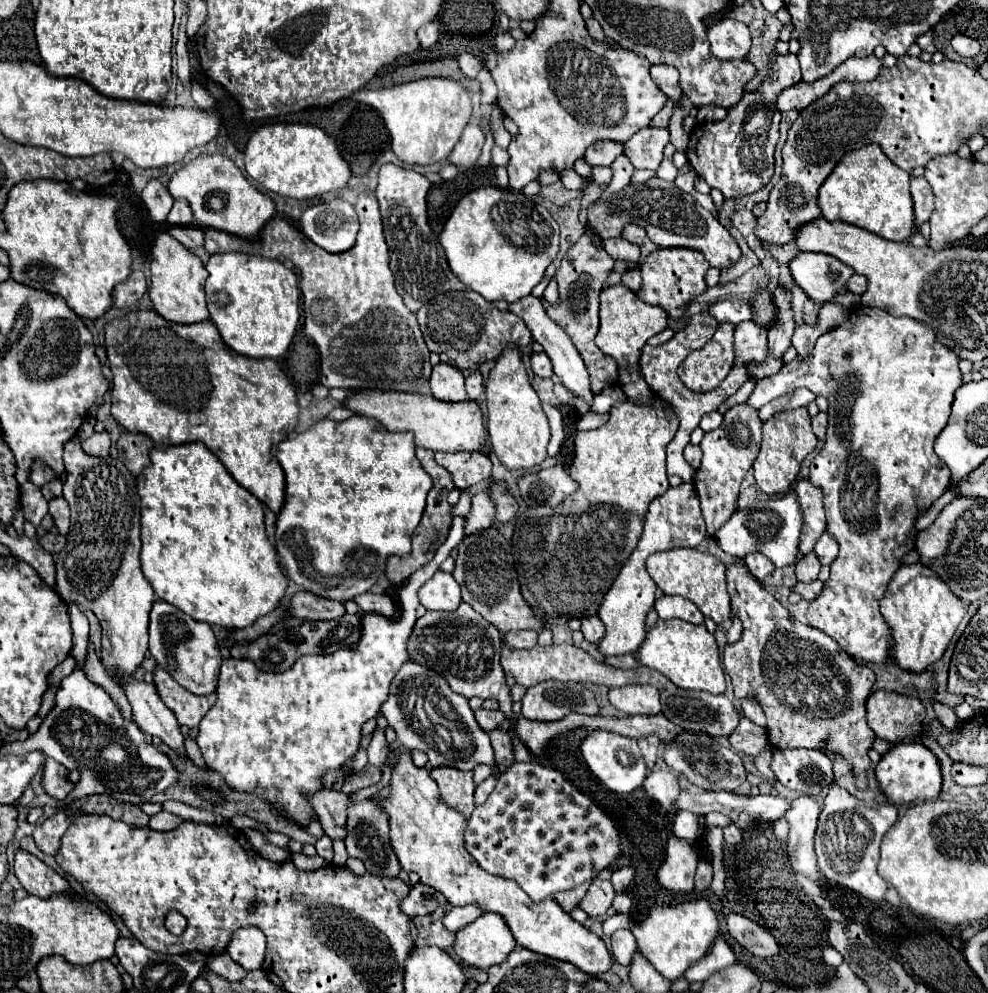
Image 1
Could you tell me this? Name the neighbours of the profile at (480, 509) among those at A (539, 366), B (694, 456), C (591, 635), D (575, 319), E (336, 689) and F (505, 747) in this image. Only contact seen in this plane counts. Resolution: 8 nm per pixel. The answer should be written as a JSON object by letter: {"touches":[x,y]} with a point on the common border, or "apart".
{"A":"apart","B":"apart","C":"apart","D":"apart","E":{"touches":[465,525]},"F":"apart"}

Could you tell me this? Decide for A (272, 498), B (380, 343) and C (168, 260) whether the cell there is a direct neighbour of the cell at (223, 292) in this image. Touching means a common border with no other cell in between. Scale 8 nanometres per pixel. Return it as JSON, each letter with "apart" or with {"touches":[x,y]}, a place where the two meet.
{"A":{"touches":[234,350]},"B":{"touches":[248,254]},"C":{"touches":[205,292]}}

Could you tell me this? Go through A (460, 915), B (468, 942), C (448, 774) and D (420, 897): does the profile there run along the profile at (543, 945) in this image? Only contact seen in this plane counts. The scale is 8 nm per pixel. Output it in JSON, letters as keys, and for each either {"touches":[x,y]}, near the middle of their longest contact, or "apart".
{"A":{"touches":[467,904]},"B":{"touches":[504,922]},"C":{"touches":[443,800]},"D":{"touches":[437,890]}}

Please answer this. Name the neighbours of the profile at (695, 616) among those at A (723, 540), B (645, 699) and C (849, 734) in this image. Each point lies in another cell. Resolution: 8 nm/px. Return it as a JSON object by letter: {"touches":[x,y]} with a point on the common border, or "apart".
{"A":"apart","B":"apart","C":"apart"}

